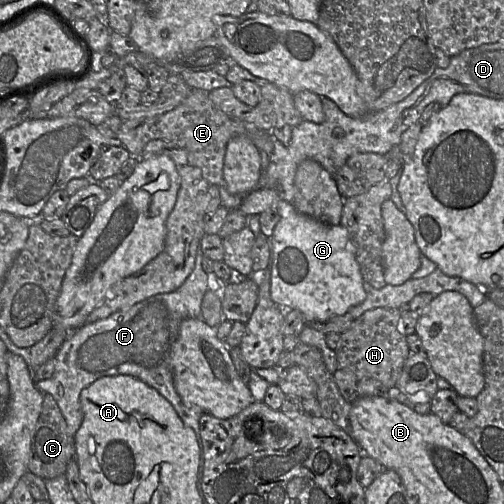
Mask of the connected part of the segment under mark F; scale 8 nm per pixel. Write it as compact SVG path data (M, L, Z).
M199 248L192 273L175 291L152 296L107 318L85 323L72 332L54 357L52 376L34 381L37 389L54 398L72 436L83 421L81 391L102 377L131 375L155 388L172 404L183 423L194 430L201 446L199 420L205 412L190 409L181 400L174 385L171 354L180 323L184 319L200 318L202 301L208 291L222 292L223 284L214 274L208 275L203 270L203 258Z

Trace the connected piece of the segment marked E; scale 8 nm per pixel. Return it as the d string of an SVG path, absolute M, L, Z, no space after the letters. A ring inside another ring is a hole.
M191 89L188 96L173 110L150 118L123 120L115 138L119 139L131 155L142 155L145 145L156 139L175 142L188 153L188 164L201 169L203 177L211 184L225 186L223 164L229 140L235 136L248 137L258 150L270 155L275 137L270 131L258 129L221 111L209 98L209 92Z

